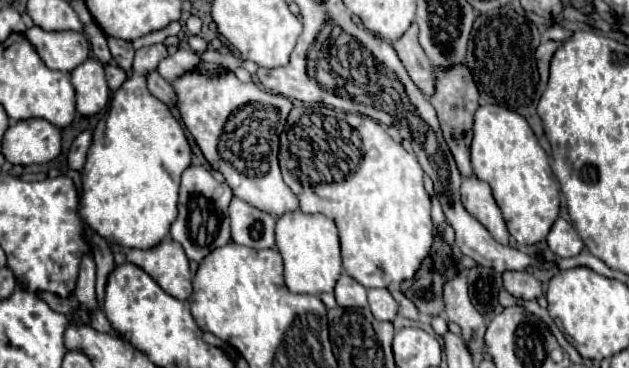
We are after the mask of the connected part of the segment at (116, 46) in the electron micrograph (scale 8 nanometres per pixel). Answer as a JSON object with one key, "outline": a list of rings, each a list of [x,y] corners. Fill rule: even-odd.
{"outline":[[[106,35],[106,41],[108,41],[108,49],[110,49],[114,61],[126,73],[132,73],[132,61],[134,61],[134,47],[132,47],[132,43],[130,41],[124,41],[124,39],[110,37],[110,35]]]}

